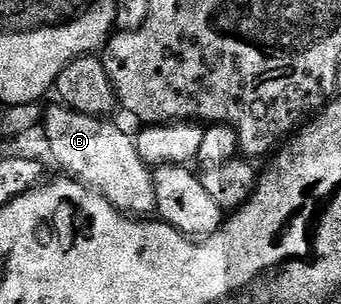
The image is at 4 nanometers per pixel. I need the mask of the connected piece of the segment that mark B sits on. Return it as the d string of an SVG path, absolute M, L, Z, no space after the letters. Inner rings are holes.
M53 102L43 112L43 129L49 152L68 179L95 190L130 218L152 217L157 210L153 173L149 165L139 158L136 139L113 122L109 118L79 114L60 102Z

